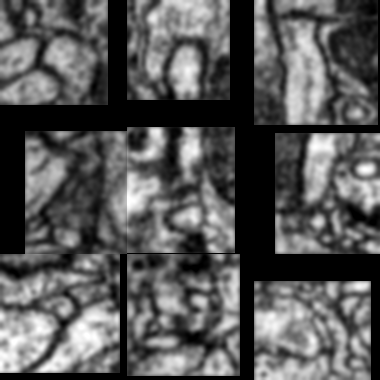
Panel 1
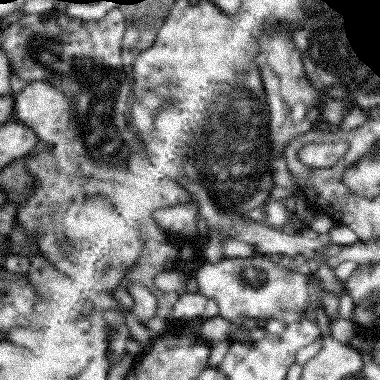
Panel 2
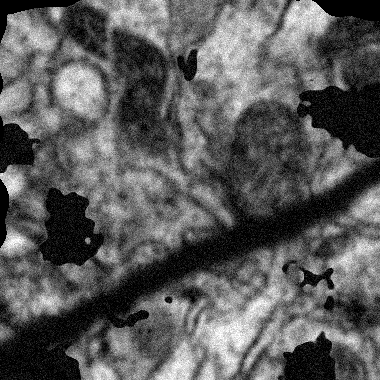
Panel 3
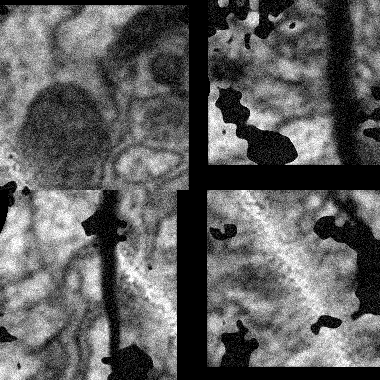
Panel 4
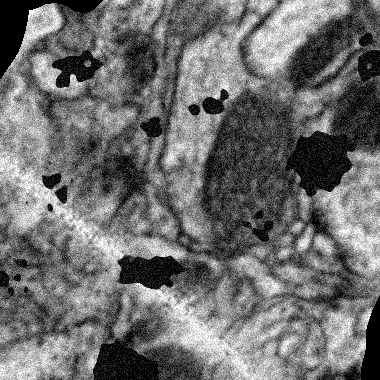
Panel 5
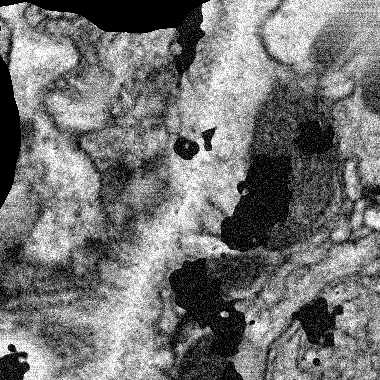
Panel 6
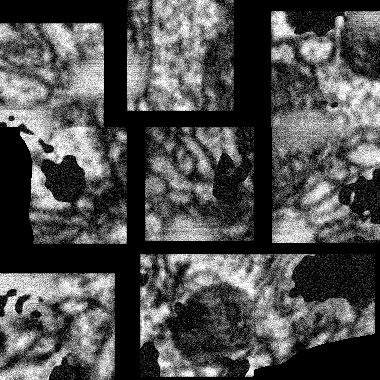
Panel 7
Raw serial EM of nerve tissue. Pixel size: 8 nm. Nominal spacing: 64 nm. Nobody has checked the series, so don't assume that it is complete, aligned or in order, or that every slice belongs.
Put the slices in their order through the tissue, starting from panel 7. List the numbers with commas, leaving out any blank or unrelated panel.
7, 6, 5, 4, 3, 2, 1

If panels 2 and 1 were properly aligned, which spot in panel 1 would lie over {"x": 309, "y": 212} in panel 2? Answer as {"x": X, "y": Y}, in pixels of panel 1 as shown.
{"x": 349, "y": 224}

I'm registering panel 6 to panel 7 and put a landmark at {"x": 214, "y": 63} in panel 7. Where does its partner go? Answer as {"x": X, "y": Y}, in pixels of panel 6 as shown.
{"x": 267, "y": 124}

